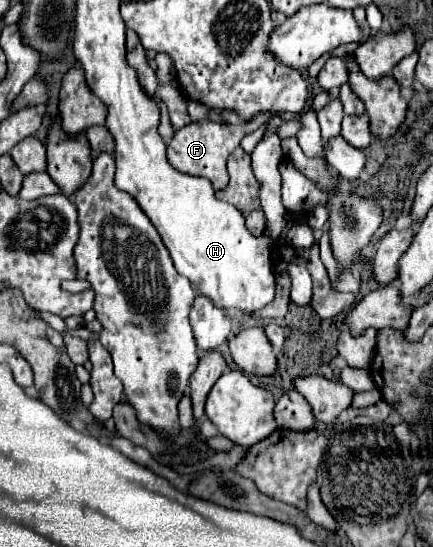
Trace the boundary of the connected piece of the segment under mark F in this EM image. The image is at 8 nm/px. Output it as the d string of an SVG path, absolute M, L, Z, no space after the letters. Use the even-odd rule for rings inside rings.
M257 113L251 121L241 123L241 125L227 125L227 123L213 123L213 121L193 121L187 127L175 131L169 147L167 147L167 159L169 163L187 175L197 175L197 177L205 177L213 183L213 189L223 189L229 181L227 175L227 157L233 153L235 147L240 146L243 135L253 133L255 129L259 129L261 125L265 125L269 121L269 113Z

